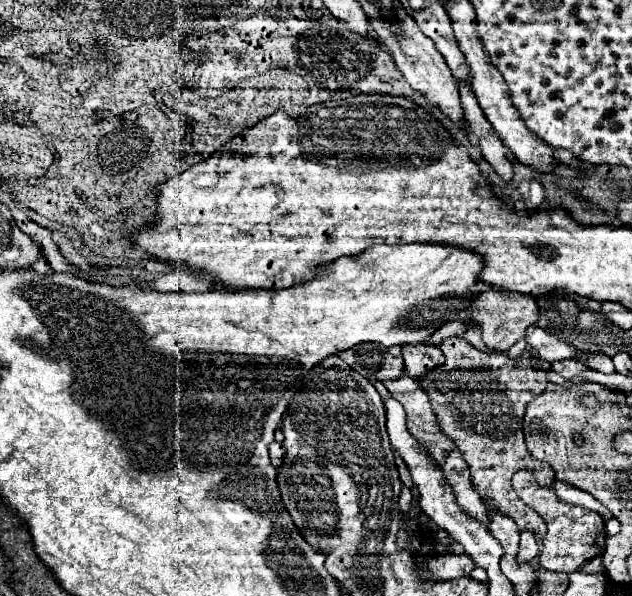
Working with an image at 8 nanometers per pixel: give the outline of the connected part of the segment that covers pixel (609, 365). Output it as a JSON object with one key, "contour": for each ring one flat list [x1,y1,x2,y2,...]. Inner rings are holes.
{"contour":[[579,350,579,352,581,352,581,362,587,364,589,368,599,370,599,372,603,372,603,374,615,372,615,366,613,366,613,362,611,362,611,358,609,358,607,354,599,354,599,352,583,352,583,350]]}

